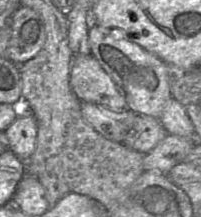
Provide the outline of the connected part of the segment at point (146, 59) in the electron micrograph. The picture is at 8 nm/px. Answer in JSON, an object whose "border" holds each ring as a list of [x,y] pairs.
{"border":[[[94,22],[89,23],[88,35],[91,54],[122,91],[127,108],[137,114],[159,119],[165,104],[172,97],[168,64],[137,43],[125,39],[117,31],[111,31]]]}

